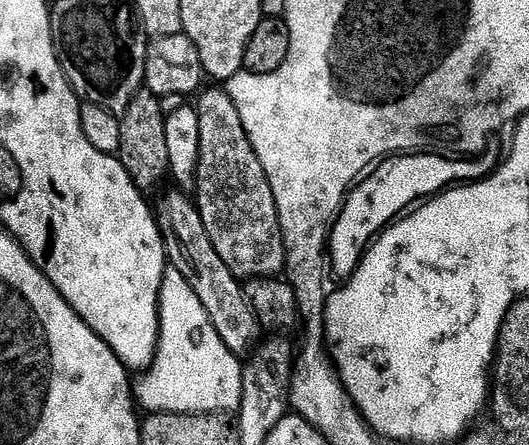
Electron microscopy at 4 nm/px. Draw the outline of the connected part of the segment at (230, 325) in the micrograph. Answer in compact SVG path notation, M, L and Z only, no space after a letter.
M174 191L165 193L159 205L156 203L153 208L170 267L178 270L181 278L193 286L193 294L201 298L201 306L205 306L205 314L209 314L209 322L213 322L213 330L217 330L221 342L225 342L234 356L246 357L260 343L259 320L243 297L240 277L231 272L229 266L221 262L221 254L213 250L213 242L209 242L205 222L201 222L201 214L194 199L186 191Z

